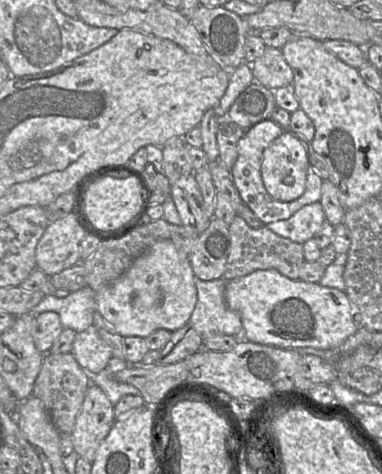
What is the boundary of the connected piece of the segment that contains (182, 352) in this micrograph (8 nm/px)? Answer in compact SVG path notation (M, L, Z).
M189 324L172 332L169 342L159 351L158 363L179 362L203 348L204 339Z

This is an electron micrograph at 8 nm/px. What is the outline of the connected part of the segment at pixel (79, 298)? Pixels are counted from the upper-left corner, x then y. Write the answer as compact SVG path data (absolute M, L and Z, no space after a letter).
M86 286L63 298L46 295L31 313L35 316L43 312L56 312L63 328L70 328L79 333L93 325L96 312L95 294Z

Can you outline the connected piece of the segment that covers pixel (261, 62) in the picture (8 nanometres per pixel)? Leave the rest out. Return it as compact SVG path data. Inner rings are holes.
M268 48L264 55L251 64L253 82L271 90L292 85L293 71L286 62L281 49Z

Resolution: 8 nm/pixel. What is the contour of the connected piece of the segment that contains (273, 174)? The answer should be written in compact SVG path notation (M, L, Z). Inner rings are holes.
M285 130L263 152L261 175L265 189L276 200L291 202L305 191L309 167L308 144L305 137Z

